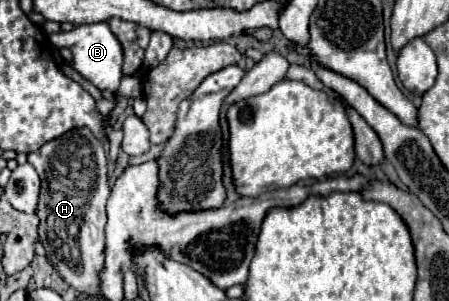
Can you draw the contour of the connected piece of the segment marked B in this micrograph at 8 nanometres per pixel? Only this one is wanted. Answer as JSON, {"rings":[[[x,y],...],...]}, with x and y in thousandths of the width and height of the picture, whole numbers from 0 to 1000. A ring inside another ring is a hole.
{"rings":[[[205,76],[205,83],[174,83],[151,110],[116,116],[116,136],[134,136],[134,156],[156,156],[160,209],[156,223],[174,236],[192,269],[200,269],[223,302],[263,302],[272,262],[272,156],[263,130],[249,116],[241,76]]]}

